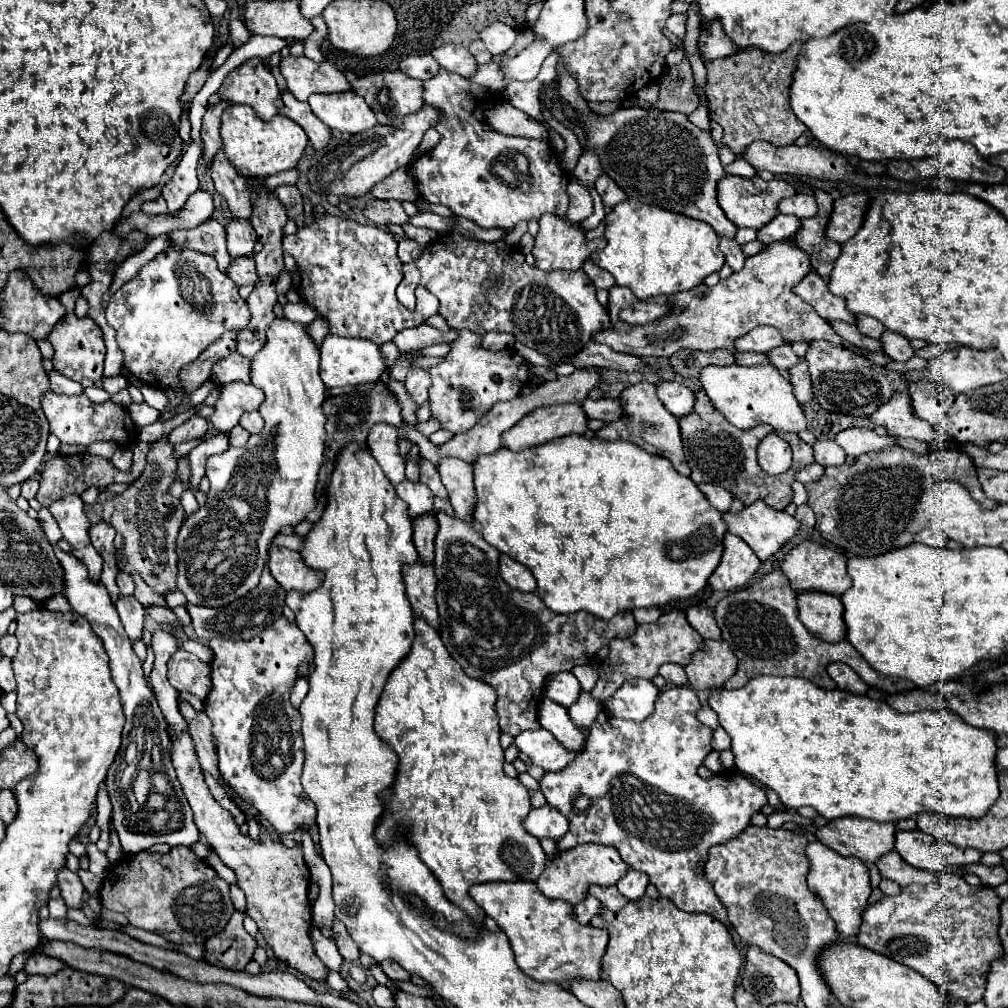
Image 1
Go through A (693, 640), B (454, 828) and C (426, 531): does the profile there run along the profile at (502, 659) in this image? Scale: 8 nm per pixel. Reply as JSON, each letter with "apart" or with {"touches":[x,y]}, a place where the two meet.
{"A":{"touches":[622,637]},"B":{"touches":[474,678]},"C":{"touches":[434,537]}}

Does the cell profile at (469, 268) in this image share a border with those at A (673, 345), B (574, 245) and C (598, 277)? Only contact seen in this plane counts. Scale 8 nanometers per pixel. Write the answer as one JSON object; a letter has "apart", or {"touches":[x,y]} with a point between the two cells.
{"A":{"touches":[607,328]},"B":{"touches":[556,269]},"C":{"touches":[589,278]}}

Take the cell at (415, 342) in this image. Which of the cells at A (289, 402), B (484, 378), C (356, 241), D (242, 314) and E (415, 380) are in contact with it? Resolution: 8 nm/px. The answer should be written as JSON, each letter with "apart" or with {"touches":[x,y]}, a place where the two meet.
{"A":"apart","B":{"touches":[455,338]},"C":{"touches":[407,328]},"D":"apart","E":"apart"}

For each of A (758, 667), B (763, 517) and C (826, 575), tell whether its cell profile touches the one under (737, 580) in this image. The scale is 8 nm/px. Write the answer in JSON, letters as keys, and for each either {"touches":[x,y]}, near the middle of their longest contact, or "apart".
{"A":{"touches":[742,588]},"B":{"touches":[746,544]},"C":"apart"}

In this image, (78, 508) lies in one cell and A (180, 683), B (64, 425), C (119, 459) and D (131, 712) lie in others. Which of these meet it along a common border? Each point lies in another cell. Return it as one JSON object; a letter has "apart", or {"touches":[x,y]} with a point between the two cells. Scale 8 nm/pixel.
{"A":"apart","B":"apart","C":"apart","D":{"touches":[84,566]}}

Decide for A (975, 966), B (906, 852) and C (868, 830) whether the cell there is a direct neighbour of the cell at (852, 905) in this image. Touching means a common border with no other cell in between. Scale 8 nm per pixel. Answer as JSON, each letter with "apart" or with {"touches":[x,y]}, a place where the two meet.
{"A":{"touches":[861,921]},"B":"apart","C":{"touches":[838,852]}}

